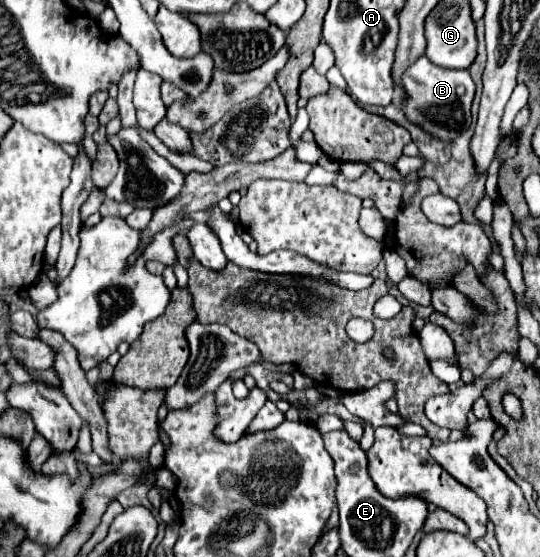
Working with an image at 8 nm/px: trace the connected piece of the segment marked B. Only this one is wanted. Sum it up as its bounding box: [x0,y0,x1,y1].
[403,57,475,141]

